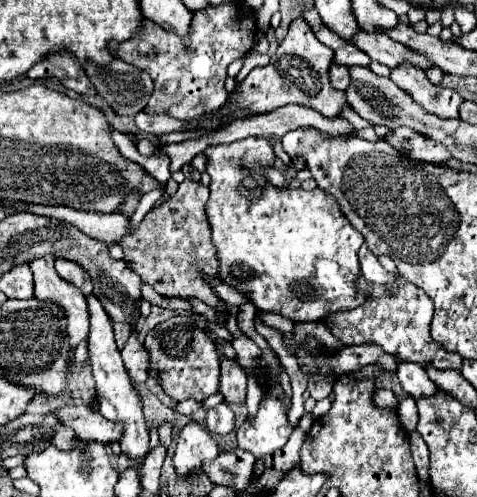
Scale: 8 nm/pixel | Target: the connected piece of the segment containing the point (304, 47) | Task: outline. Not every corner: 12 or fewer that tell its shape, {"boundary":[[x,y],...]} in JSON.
{"boundary":[[304,18],[292,20],[278,54],[228,98],[228,114],[300,104],[338,116],[344,92],[330,84],[334,52]]}

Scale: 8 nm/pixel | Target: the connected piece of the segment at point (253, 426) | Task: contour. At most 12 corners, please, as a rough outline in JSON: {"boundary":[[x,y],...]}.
{"boundary":[[266,398],[238,428],[238,448],[264,458],[292,430],[282,402]]}

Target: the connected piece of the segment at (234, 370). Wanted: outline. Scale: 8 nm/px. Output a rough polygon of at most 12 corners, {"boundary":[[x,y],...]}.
{"boundary":[[236,360],[220,364],[220,394],[226,404],[246,400],[246,372]]}

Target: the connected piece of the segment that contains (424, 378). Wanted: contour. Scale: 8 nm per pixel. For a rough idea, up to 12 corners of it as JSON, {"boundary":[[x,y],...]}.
{"boundary":[[398,364],[404,392],[416,400],[434,396],[438,386],[420,364]]}

